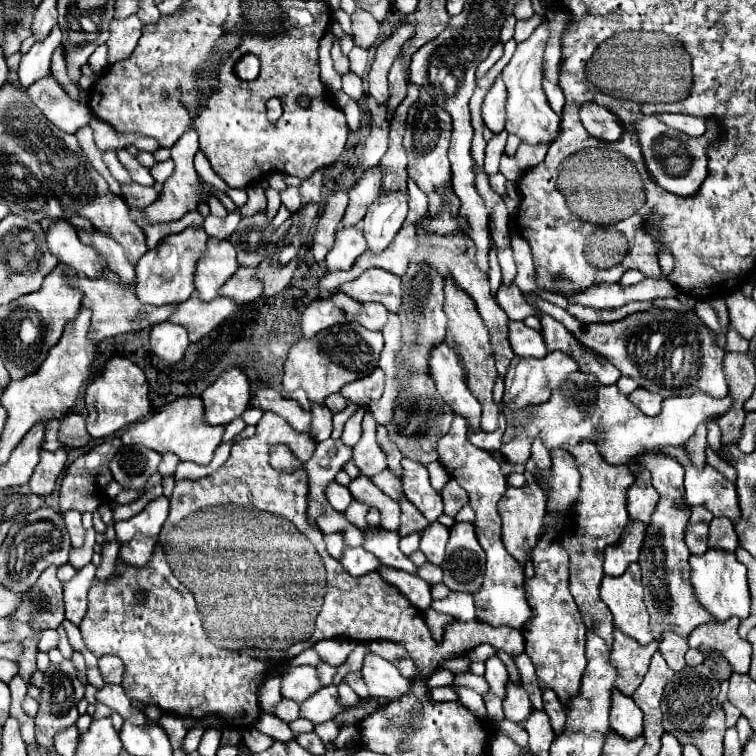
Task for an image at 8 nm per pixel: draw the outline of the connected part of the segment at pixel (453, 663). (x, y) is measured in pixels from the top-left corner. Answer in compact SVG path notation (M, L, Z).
M456 656L456 658L452 658L452 660L446 660L446 662L444 662L444 668L448 668L448 670L454 672L454 674L468 672L468 668L470 668L470 658L468 658L468 656Z

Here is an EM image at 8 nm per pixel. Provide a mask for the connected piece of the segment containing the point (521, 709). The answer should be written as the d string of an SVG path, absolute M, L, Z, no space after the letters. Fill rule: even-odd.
M512 682L508 684L508 692L504 698L504 714L508 720L512 722L524 722L528 718L528 714L532 712L532 704L528 700L528 694L522 686L514 686Z

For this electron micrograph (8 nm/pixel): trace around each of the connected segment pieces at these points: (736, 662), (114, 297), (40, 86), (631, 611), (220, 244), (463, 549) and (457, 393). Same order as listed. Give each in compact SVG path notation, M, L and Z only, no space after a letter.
M730 618L726 622L710 622L704 626L698 626L690 634L690 648L698 648L700 644L710 646L718 650L734 668L734 672L746 674L750 670L750 656L752 648L750 642L738 636L738 624L740 618Z
M114 274L104 276L104 278L84 278L84 276L72 276L72 286L84 294L82 306L86 306L92 312L92 322L90 322L90 332L88 340L90 342L100 342L110 336L126 334L126 332L138 332L142 328L156 326L160 322L166 322L170 314L176 310L176 306L146 306L136 298L136 288L122 288Z
M42 78L28 88L28 96L42 114L66 134L74 134L78 128L86 126L92 118L92 112L86 104L72 100L54 78Z
M634 562L622 576L604 576L600 598L614 616L614 626L632 636L640 644L652 642L648 626L648 610L644 606L644 588L640 566Z
M208 238L204 258L196 264L196 292L200 300L210 302L218 296L220 286L238 270L236 250L228 240Z
M456 522L450 528L450 540L446 546L444 584L450 590L474 592L482 584L486 554L476 540L474 526L466 522Z
M438 344L430 352L430 374L438 386L438 394L442 400L454 410L454 414L464 416L470 424L470 428L476 432L480 428L480 414L482 406L480 402L472 396L464 382L464 372L462 366L458 364L456 352L446 344Z

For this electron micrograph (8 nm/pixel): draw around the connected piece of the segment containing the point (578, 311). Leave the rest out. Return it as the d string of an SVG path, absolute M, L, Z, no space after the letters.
M628 302L620 308L612 308L612 310L598 310L598 308L588 308L582 304L570 304L566 310L574 316L580 318L582 322L614 322L614 320L622 320L626 316L630 316L632 312L642 312L652 308L652 302Z

